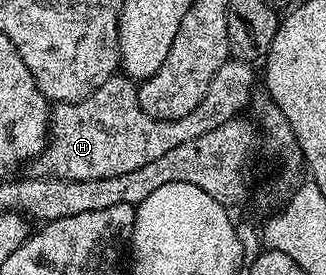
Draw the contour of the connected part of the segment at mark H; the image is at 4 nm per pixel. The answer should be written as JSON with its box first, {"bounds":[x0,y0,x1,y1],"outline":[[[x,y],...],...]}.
{"bounds":[34,60,255,180],"outline":[[[229,60],[221,64],[201,104],[197,104],[197,108],[193,108],[189,116],[168,122],[150,118],[144,112],[139,103],[139,87],[132,79],[116,76],[105,80],[105,84],[97,88],[97,92],[80,102],[60,102],[52,109],[47,146],[34,159],[34,173],[65,180],[101,180],[105,176],[122,176],[125,172],[133,172],[133,168],[142,168],[144,164],[149,164],[149,160],[157,160],[160,156],[165,156],[165,152],[177,148],[177,144],[185,144],[185,140],[197,140],[197,136],[205,136],[205,132],[213,132],[213,128],[225,124],[230,118],[242,115],[243,109],[249,106],[253,98],[251,89],[255,86],[255,69],[249,62]]]}

